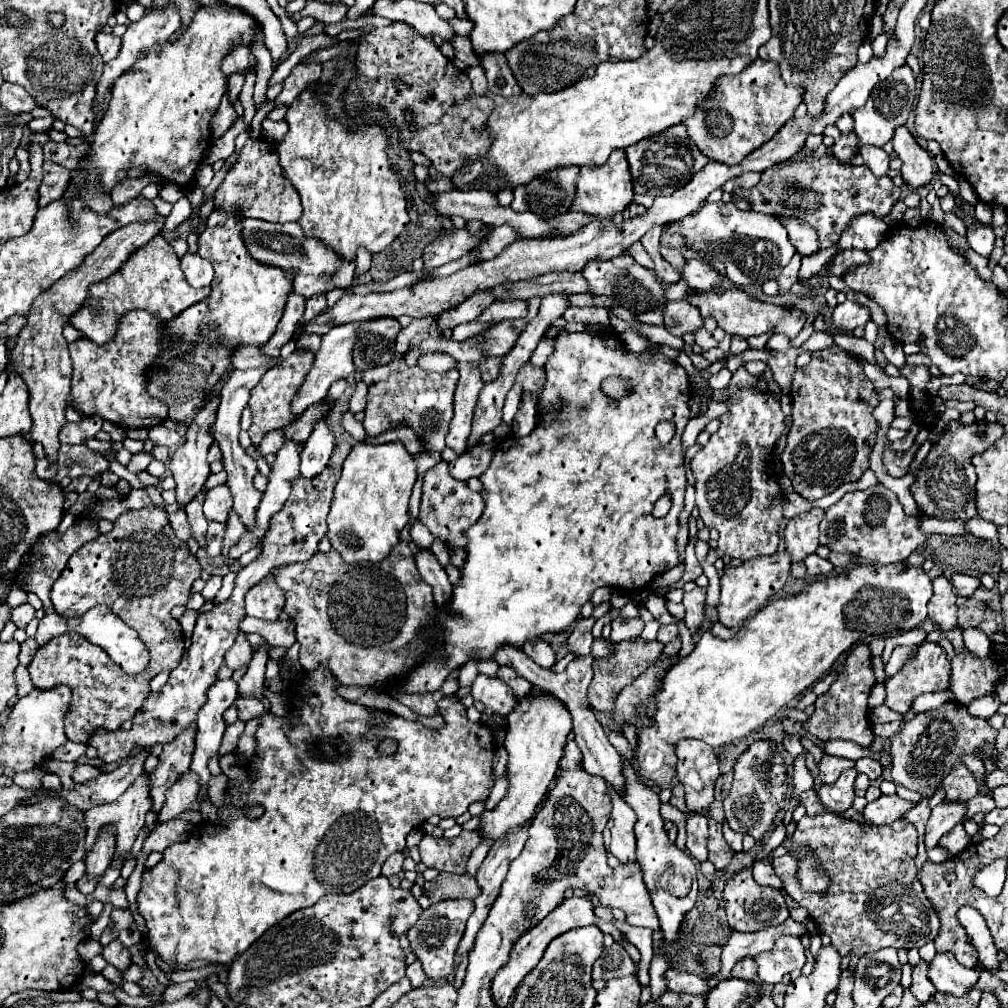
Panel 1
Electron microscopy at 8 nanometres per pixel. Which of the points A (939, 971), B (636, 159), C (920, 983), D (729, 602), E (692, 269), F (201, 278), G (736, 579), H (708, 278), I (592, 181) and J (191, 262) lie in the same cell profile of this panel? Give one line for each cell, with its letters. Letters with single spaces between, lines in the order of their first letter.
A
B
C
D G
E H
F J
I

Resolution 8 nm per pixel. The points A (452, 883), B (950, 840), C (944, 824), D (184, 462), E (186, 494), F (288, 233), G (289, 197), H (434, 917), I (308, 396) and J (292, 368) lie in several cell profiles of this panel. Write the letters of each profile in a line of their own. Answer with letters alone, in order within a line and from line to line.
A
B
C
D E
F
G
H
I
J

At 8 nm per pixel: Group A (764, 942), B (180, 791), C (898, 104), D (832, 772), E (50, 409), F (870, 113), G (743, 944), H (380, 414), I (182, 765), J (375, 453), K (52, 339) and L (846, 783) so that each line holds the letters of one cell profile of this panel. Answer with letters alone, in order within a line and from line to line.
A G
B
C F
D
E K
H
I
J
L

